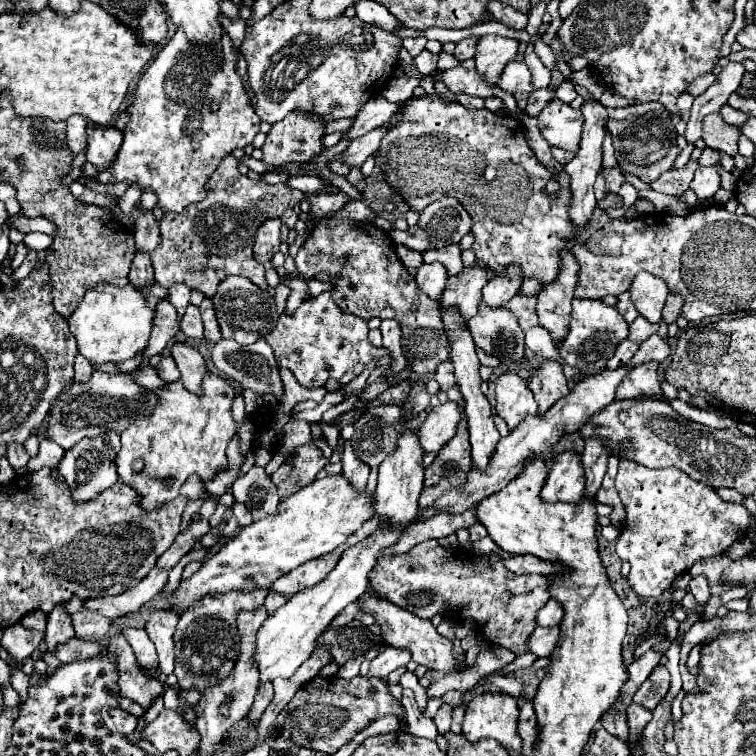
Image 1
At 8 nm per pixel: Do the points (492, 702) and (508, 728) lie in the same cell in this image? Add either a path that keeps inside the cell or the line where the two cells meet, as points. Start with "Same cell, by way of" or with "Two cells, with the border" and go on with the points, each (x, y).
Same cell, by way of (501, 715)

